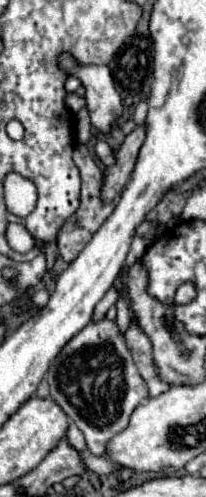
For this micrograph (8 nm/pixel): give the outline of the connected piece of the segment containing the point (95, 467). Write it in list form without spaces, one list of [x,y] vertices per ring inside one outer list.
[[[88,449],[80,451],[80,455],[82,455],[82,459],[86,461],[86,467],[88,467],[90,471],[98,473],[98,475],[110,475],[110,473],[116,473],[116,471],[122,469],[120,465],[114,465],[114,461],[110,461],[108,457],[96,457],[96,455],[92,455]]]

